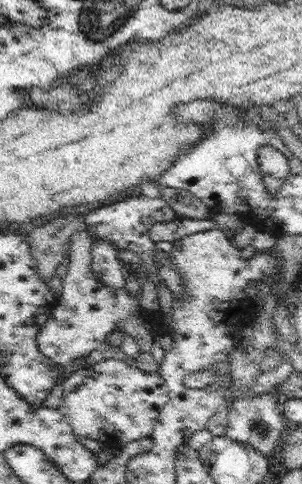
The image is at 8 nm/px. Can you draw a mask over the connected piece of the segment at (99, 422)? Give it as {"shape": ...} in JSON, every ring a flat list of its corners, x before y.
{"shape":[[125,359,102,360,92,363,87,368,83,384,75,390,63,394,59,411,71,425,74,435,87,437,106,444,117,444,122,448,130,442,140,441,152,435,157,416,169,401,169,388,159,373,146,373,138,367,130,366]]}

